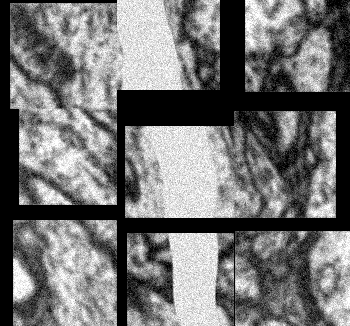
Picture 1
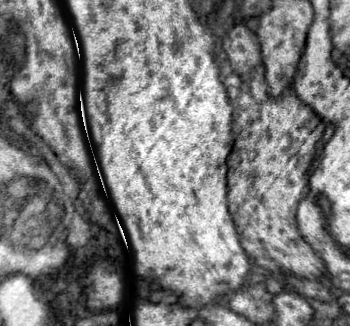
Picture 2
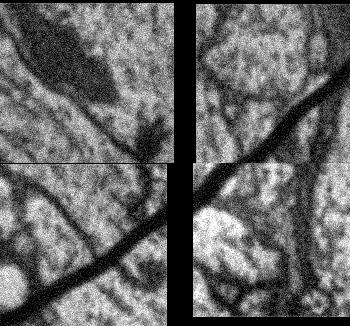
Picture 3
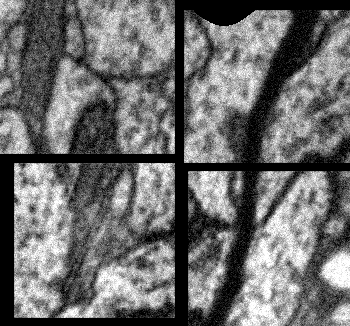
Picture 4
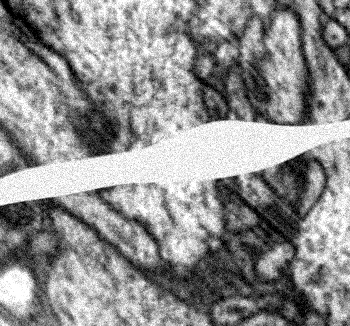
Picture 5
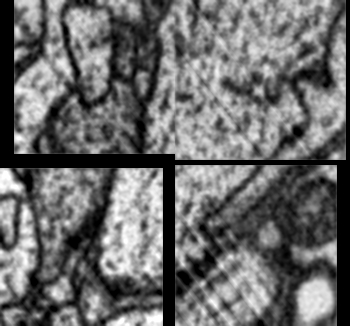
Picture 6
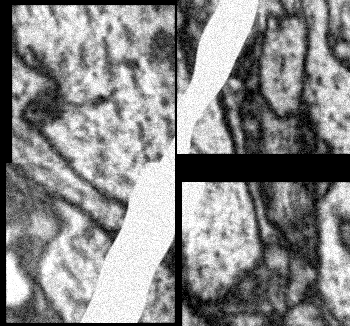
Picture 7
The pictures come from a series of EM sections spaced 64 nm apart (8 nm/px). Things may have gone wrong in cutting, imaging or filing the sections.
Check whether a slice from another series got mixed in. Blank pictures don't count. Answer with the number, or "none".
none

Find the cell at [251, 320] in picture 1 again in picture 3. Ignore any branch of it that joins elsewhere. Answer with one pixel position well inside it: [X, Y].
[228, 292]

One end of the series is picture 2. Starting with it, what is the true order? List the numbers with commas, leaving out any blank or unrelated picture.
2, 6, 7, 5, 1, 3, 4

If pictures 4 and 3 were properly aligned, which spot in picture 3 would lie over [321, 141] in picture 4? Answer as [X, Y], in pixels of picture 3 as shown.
[18, 152]

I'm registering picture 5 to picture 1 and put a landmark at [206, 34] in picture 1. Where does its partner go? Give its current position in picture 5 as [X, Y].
[205, 29]

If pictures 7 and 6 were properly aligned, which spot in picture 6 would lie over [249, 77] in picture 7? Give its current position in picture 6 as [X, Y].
[127, 73]

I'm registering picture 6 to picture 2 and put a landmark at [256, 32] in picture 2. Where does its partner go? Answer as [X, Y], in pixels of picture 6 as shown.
[115, 25]

